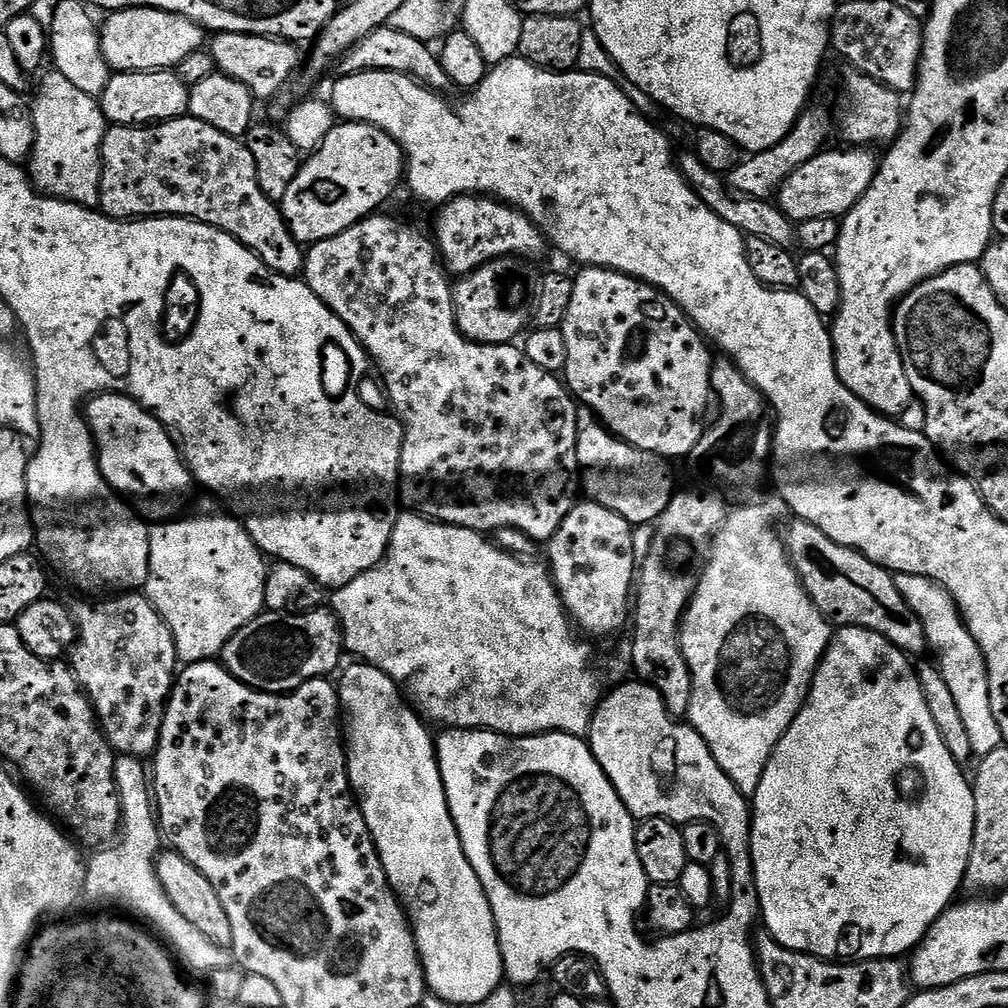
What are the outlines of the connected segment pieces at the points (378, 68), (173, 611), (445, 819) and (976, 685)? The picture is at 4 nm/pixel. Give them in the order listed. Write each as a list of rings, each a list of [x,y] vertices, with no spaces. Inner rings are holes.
[[[389,26],[375,28],[340,57],[338,67],[345,76],[353,76],[359,72],[397,72],[419,80],[433,92],[447,93],[453,85],[450,78],[446,78],[446,70],[442,70],[439,55],[433,49],[431,52],[430,48],[427,43],[414,38],[413,35],[404,34],[401,30]]]
[[[188,516],[185,520],[180,519],[173,518],[167,523],[156,522],[149,527],[152,529],[146,536],[146,542],[150,546],[150,566],[148,567],[148,580],[144,584],[142,592],[154,606],[154,610],[158,610],[158,614],[164,619],[166,626],[170,626],[170,630],[174,634],[177,661],[190,665],[196,664],[200,660],[216,660],[223,653],[226,642],[230,642],[230,638],[234,638],[234,634],[238,634],[238,630],[242,630],[242,626],[246,626],[253,618],[265,611],[264,591],[266,590],[269,565],[264,564],[265,553],[260,551],[247,528],[237,517],[236,520],[232,516]]]
[[[355,663],[348,669],[345,667],[338,679],[348,753],[348,781],[376,843],[388,885],[396,893],[414,929],[427,991],[453,1006],[475,1006],[501,987],[505,979],[504,963],[492,907],[482,890],[482,882],[478,882],[478,874],[474,874],[474,866],[470,866],[462,850],[458,830],[448,809],[433,733],[428,733],[424,729],[425,721],[408,709],[409,701],[402,695],[401,685],[372,664]]]
[[[901,572],[895,577],[895,582],[898,586],[898,594],[902,594],[902,598],[906,598],[910,610],[914,610],[914,614],[918,614],[918,618],[922,622],[922,630],[926,630],[929,649],[933,653],[936,651],[936,657],[934,657],[935,663],[939,667],[942,678],[946,678],[946,686],[950,686],[954,702],[958,705],[960,713],[962,713],[962,723],[965,724],[969,734],[970,746],[973,753],[977,757],[982,757],[990,754],[990,750],[998,750],[1005,741],[1002,738],[1002,730],[994,718],[994,710],[990,706],[988,667],[986,666],[984,655],[978,646],[978,642],[970,634],[967,626],[964,625],[964,618],[956,609],[956,603],[953,602],[952,595],[943,586],[934,583],[933,580],[926,579],[924,576],[911,576],[910,574]]]

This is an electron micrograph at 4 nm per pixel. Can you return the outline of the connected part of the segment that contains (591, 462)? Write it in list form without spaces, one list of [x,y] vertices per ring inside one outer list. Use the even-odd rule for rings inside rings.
[[[579,413],[580,432],[576,436],[576,463],[582,473],[582,488],[595,503],[614,510],[633,526],[648,526],[659,521],[660,515],[672,501],[672,476],[663,459],[650,452],[638,450],[618,436],[613,436],[593,413]]]

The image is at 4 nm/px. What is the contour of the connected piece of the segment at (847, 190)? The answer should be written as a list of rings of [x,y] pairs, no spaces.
[[[848,146],[845,152],[828,152],[821,150],[817,156],[810,158],[780,187],[778,207],[793,222],[810,218],[826,218],[835,216],[843,218],[849,210],[866,194],[870,182],[876,177],[878,156],[875,151],[864,146]]]

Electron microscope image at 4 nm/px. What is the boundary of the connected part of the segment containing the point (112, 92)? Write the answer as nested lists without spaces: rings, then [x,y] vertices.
[[[153,70],[151,72],[116,72],[106,82],[106,88],[98,97],[100,109],[109,125],[125,124],[131,128],[160,124],[164,120],[176,120],[180,116],[188,115],[188,90],[189,85],[182,82],[182,78],[172,70]]]

